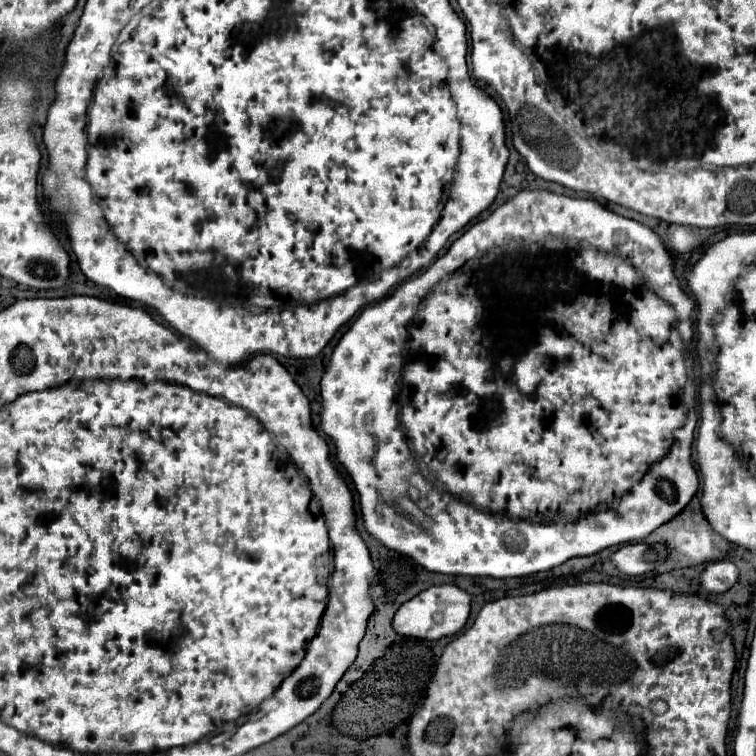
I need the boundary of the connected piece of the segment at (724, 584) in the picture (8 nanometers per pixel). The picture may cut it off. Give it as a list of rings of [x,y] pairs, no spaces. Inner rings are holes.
[[[718,561],[718,563],[710,563],[702,577],[700,583],[708,593],[724,593],[728,591],[734,583],[738,581],[738,567],[730,561]]]

